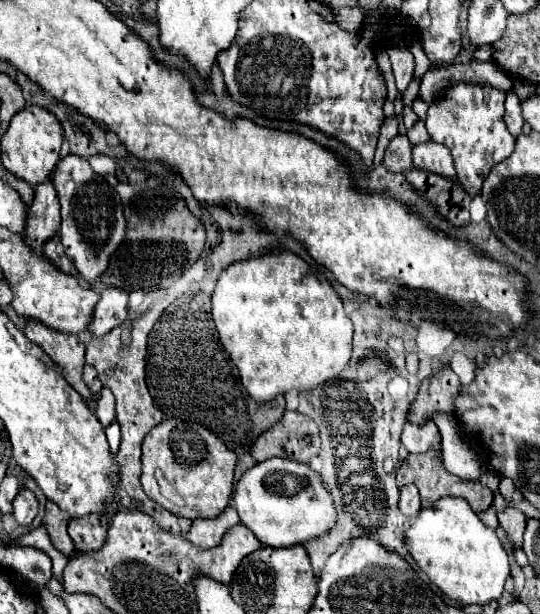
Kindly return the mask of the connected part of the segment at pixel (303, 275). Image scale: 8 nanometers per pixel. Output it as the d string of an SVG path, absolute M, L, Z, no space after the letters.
M282 252L282 254L264 254L264 256L256 256L256 258L246 258L246 260L240 260L240 262L234 262L230 264L218 278L218 284L214 288L214 294L212 294L212 316L214 316L214 322L216 322L216 328L218 328L218 334L220 334L220 340L224 344L224 348L230 352L234 364L238 364L238 370L240 370L240 376L242 376L242 384L244 388L250 392L250 396L254 396L256 400L272 400L276 394L286 394L290 390L298 390L298 392L304 392L304 390L312 390L316 388L318 384L326 382L326 380L332 380L334 376L338 376L348 360L350 360L350 350L352 350L352 322L350 318L346 316L344 308L342 308L342 300L340 296L334 292L334 288L328 284L328 282L320 282L312 272L310 272L310 266L296 254L292 252Z

